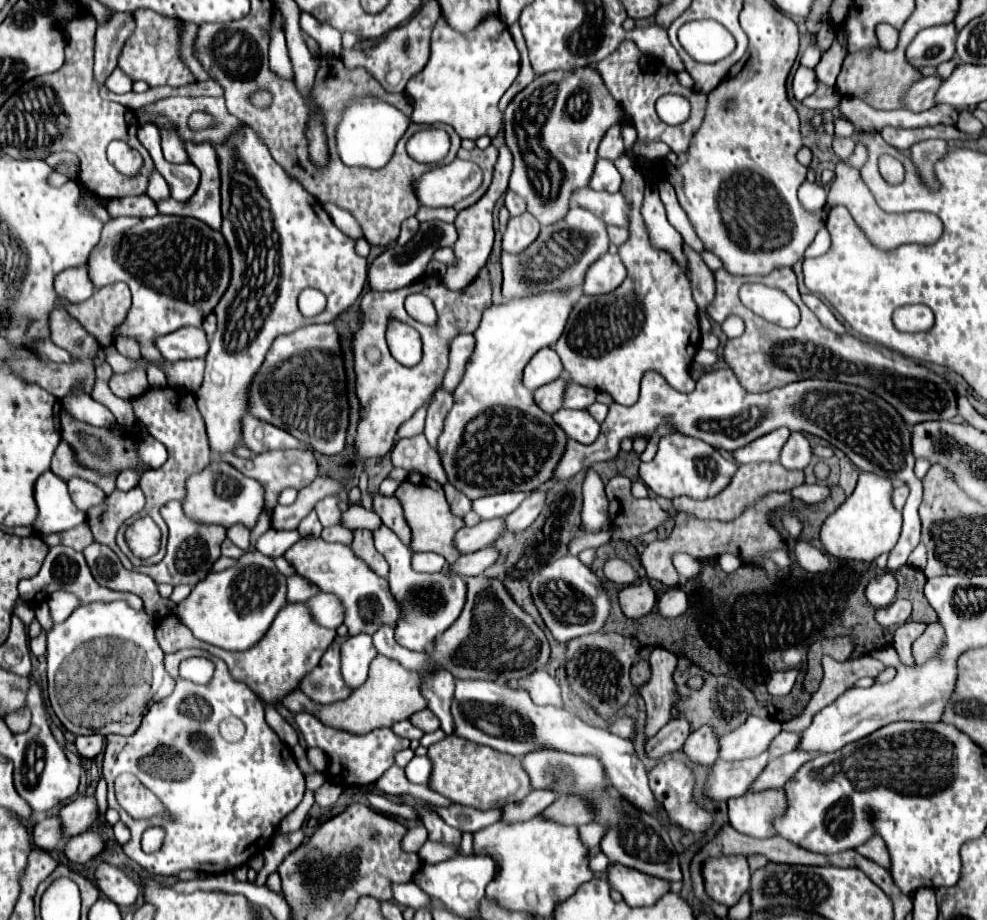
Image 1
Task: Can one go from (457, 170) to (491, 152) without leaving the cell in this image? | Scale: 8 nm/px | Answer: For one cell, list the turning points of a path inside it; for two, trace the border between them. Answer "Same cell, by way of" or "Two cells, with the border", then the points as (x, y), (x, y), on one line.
Two cells, with the border (457, 158), (477, 163), (480, 166), (480, 169), (483, 173)

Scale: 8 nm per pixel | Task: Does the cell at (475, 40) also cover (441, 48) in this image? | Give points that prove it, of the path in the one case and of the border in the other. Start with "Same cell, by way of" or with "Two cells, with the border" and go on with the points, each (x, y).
Same cell, by way of (466, 59)

